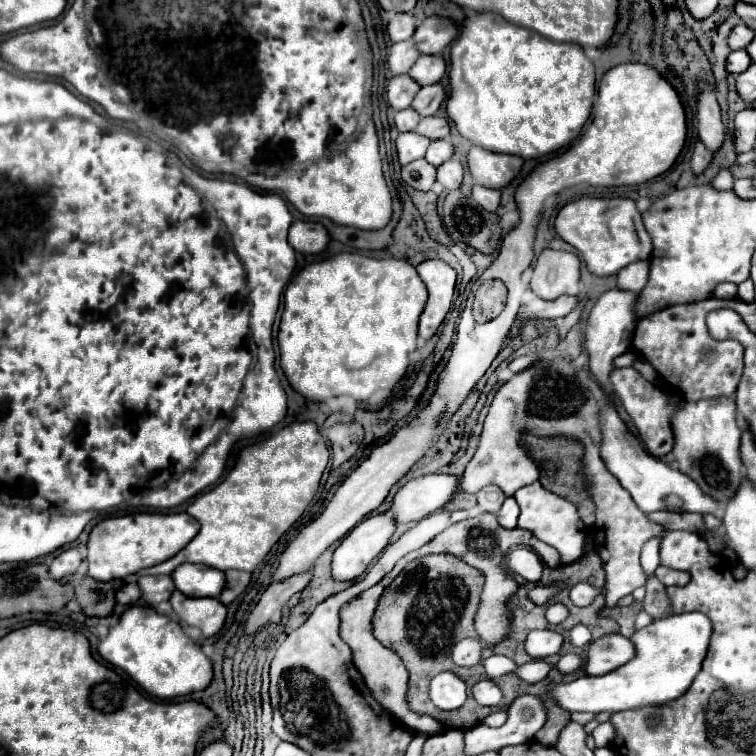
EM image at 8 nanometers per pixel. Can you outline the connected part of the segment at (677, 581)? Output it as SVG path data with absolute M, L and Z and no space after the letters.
M658 566L656 570L656 576L664 582L666 587L668 586L684 586L684 580L688 580L688 572L680 572L680 570L670 570L666 566Z

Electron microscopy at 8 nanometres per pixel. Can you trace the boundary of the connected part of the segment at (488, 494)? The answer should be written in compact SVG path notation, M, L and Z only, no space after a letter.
M484 486L484 488L476 494L476 498L478 498L478 506L480 506L484 512L496 514L496 512L500 510L500 500L504 500L506 494L504 494L500 488L496 488L496 486Z

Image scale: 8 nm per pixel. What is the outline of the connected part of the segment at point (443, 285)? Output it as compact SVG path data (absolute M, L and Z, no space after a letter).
M424 260L416 266L416 270L428 288L428 302L420 316L418 336L422 340L430 340L438 332L444 316L452 306L456 270L442 260Z

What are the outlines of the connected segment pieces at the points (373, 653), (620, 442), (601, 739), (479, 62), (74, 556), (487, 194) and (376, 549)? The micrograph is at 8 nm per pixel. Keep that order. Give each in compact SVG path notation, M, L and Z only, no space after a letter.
M424 548L416 550L416 552L410 552L406 558L402 558L376 586L372 586L370 590L362 592L356 600L348 602L342 610L340 610L340 636L342 640L350 646L352 650L352 656L354 656L354 666L358 668L358 672L362 674L366 686L370 688L370 692L374 694L376 702L386 710L390 712L396 720L400 720L402 724L406 724L408 728L414 728L418 732L424 732L424 734L436 734L436 732L442 732L442 724L436 722L434 718L430 716L424 716L424 714L416 714L408 708L408 702L406 702L406 690L408 690L408 670L404 668L402 660L396 656L396 652L384 648L374 636L372 636L372 616L374 616L374 610L378 606L378 600L380 600L380 594L384 592L384 588L402 572L402 568L412 562L414 558L422 558L424 556Z
M606 404L606 408L600 414L600 424L602 424L602 446L600 446L600 456L606 462L608 470L620 480L620 484L630 492L630 496L634 498L636 506L650 514L656 510L664 510L666 508L666 498L668 496L676 496L680 498L680 510L682 512L698 512L698 514L716 514L720 502L714 500L712 496L700 492L700 486L688 478L686 474L682 474L680 470L670 468L668 464L664 464L662 460L650 456L642 444L638 442L638 438L626 428L626 424L620 420L618 412L614 410L612 404Z
M604 722L592 732L592 736L596 740L596 746L610 746L616 738L616 728L610 722Z
M494 12L466 16L450 50L450 96L446 112L458 132L480 148L512 152L516 156L540 158L570 146L586 124L594 100L594 64L578 44L552 42L534 30L506 22Z
M76 548L62 550L50 564L50 576L56 578L56 580L60 580L64 576L70 576L70 574L74 574L78 570L80 562L82 562L82 556L80 556L80 552Z
M474 184L472 186L472 198L482 208L486 208L488 212L496 212L498 206L500 206L500 190L496 190L496 188L486 188L486 186Z
M386 514L362 520L334 550L332 578L336 582L350 582L362 576L370 562L384 550L394 530L396 524Z

